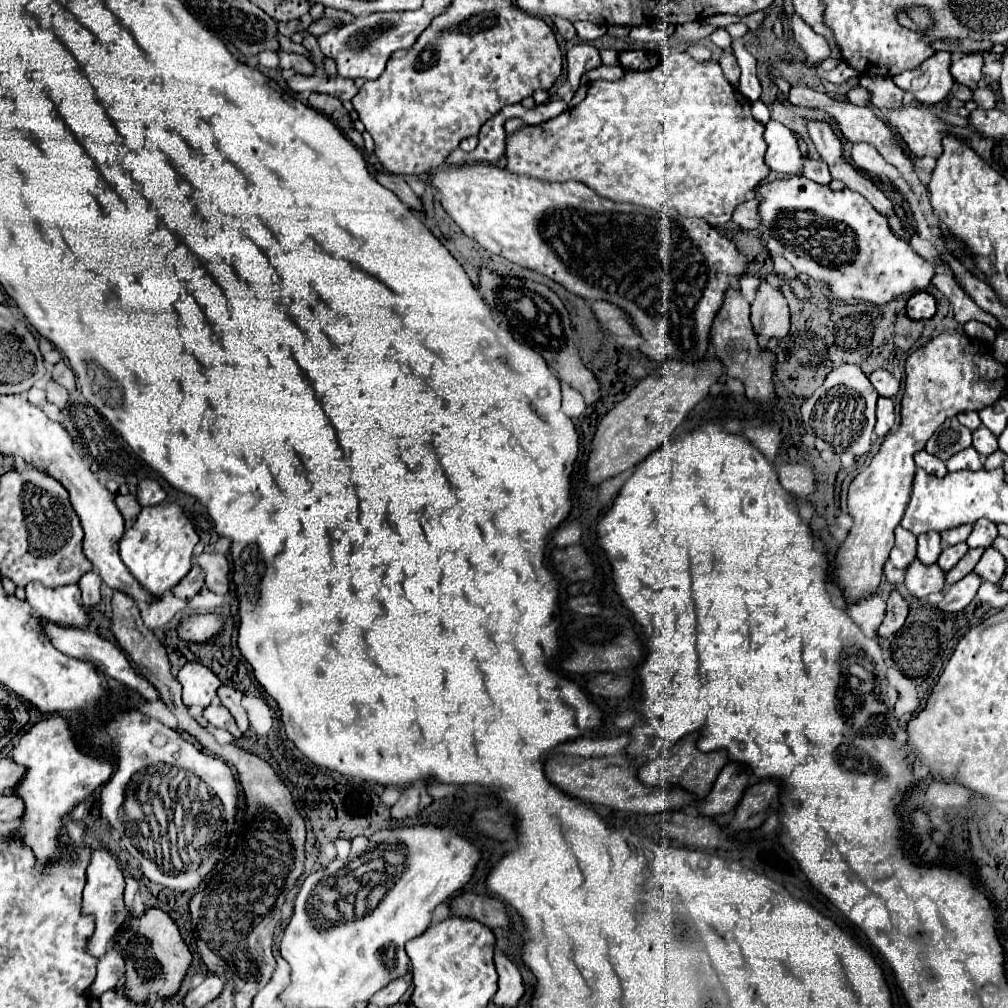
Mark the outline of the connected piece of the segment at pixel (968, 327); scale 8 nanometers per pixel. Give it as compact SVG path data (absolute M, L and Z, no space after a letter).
M968 321L968 323L964 325L964 331L966 331L970 337L974 337L974 339L978 339L978 341L982 341L982 343L994 343L994 331L992 331L988 325L980 323L980 321Z

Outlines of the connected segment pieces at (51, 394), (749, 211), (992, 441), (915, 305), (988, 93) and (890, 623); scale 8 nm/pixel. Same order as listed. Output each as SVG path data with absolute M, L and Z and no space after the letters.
M48 381L46 397L48 397L50 403L54 403L58 407L66 407L68 405L68 391L64 387L58 387L54 381Z
M750 199L750 201L742 203L742 205L734 211L732 221L738 223L742 229L754 229L754 227L758 227L758 225L760 225L758 205L760 205L758 199Z
M978 427L974 431L974 443L972 447L982 455L982 457L988 457L990 453L994 453L998 449L998 439L986 429L986 427Z
M926 291L916 293L908 299L906 311L910 319L932 319L936 313L936 299Z
M990 87L976 89L976 91L974 91L974 101L976 101L982 109L994 109L994 107L996 107L996 93L994 93Z
M892 591L888 597L888 609L886 609L886 617L878 629L880 637L888 637L900 631L900 627L904 625L908 617L908 603L904 601L904 597L898 591Z

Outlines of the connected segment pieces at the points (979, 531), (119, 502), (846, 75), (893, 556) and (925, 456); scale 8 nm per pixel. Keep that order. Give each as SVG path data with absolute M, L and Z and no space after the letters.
M980 519L978 523L974 523L974 529L968 537L968 547L990 547L990 543L998 537L998 529L994 523L990 523L988 519Z
M128 493L128 495L116 495L116 507L118 507L118 511L122 513L122 517L124 517L124 521L126 521L126 529L130 529L132 525L134 525L134 521L136 521L136 517L138 517L138 511L142 509L140 507L140 503L138 503L138 499L136 499L136 495L132 495L132 493Z
M845 61L841 63L831 71L824 71L820 67L817 67L817 75L819 78L827 79L835 84L842 84L853 77L858 77L860 73L854 70L850 65L846 65Z
M896 527L894 535L896 535L896 543L890 553L890 561L894 567L904 569L916 557L916 537L910 535L910 531L906 531L902 527Z
M920 451L920 453L916 453L916 467L920 467L920 469L924 469L926 473L930 473L930 475L936 475L936 477L944 477L948 471L946 471L946 465L944 465L944 461L940 461L940 459L936 459L934 455L930 455L930 453L926 453L926 451Z

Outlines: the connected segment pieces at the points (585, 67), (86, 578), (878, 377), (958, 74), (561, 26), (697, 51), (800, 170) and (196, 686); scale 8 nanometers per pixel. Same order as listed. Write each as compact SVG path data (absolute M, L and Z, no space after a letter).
M576 43L574 47L570 47L566 53L566 61L568 61L568 81L572 89L578 89L578 83L584 71L590 71L602 65L598 49L588 43Z
M92 569L84 573L78 585L82 591L82 607L96 607L100 603L100 585L102 585L102 579L96 570Z
M876 369L868 379L882 397L894 397L900 389L900 379L886 369Z
M970 53L962 55L960 59L954 59L950 65L950 75L954 77L956 83L966 85L970 89L976 89L978 81L982 79L982 55L980 53Z
M552 17L556 29L560 31L560 35L566 39L566 41L572 41L576 37L576 29L574 25L568 21L568 19L562 19L562 17Z
M688 45L686 47L686 53L688 55L692 55L694 59L698 59L698 61L706 61L706 59L710 59L712 57L712 53L710 53L710 49L706 49L706 47L702 47L702 45Z
M770 121L766 125L764 139L768 143L766 151L766 165L788 177L806 177L814 183L828 185L832 181L830 171L824 161L814 161L800 153L798 141L788 127L778 121Z
M186 663L178 673L178 681L182 683L184 705L198 705L202 709L216 701L216 691L222 685L220 679L200 663Z

